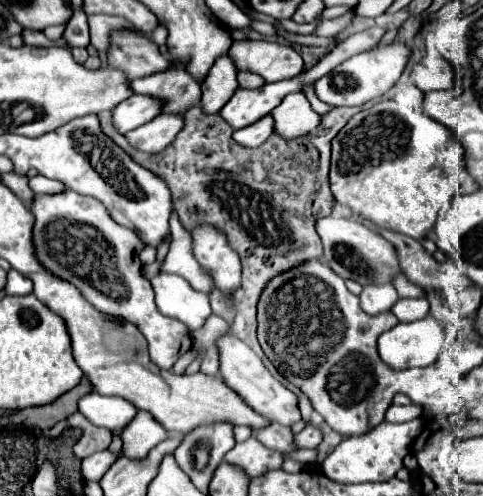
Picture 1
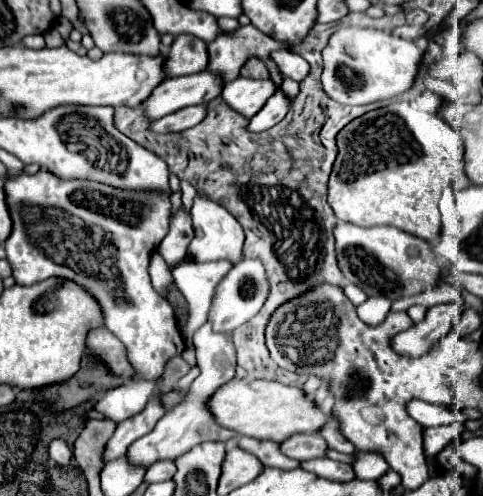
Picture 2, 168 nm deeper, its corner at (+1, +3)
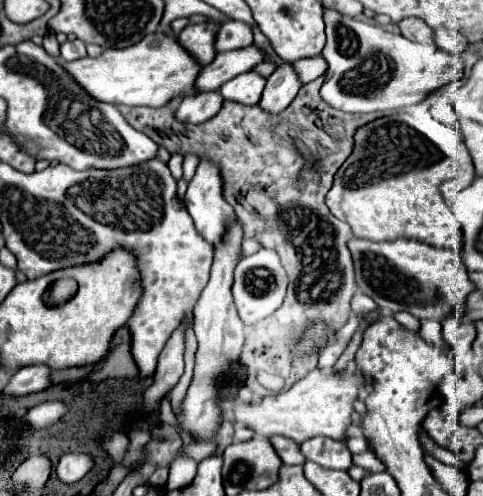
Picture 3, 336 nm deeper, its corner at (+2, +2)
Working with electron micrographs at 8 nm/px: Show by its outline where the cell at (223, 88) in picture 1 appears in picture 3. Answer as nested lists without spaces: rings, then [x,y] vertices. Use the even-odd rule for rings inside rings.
[[[225,21],[217,33],[217,51],[231,51],[239,47],[249,47],[253,43],[251,25],[243,21]]]

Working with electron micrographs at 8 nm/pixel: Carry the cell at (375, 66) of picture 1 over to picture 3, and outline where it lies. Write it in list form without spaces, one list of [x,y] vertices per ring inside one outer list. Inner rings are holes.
[[[325,9],[323,19],[327,33],[323,57],[329,69],[321,87],[321,97],[333,109],[345,113],[375,113],[415,105],[439,87],[463,77],[463,61],[437,45],[409,41],[403,35],[393,35],[377,25],[339,15],[339,11],[331,9]]]

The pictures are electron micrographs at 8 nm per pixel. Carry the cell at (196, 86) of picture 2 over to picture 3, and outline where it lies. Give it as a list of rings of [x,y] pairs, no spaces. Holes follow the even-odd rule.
[[[249,45],[245,49],[235,49],[235,51],[223,51],[215,57],[213,63],[209,63],[201,71],[201,75],[195,81],[195,87],[199,93],[201,91],[215,91],[225,81],[233,79],[239,73],[251,71],[253,67],[257,67],[265,59],[267,59],[265,51],[255,45]]]

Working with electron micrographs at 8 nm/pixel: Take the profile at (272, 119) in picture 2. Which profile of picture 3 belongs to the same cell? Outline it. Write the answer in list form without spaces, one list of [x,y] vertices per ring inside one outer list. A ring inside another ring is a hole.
[[[283,63],[275,69],[275,73],[267,79],[263,97],[259,101],[261,109],[269,111],[269,113],[279,113],[283,111],[299,93],[301,89],[301,81],[293,69],[291,63]]]

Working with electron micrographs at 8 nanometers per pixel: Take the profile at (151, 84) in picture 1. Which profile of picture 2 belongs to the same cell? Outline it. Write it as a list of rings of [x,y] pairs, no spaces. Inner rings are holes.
[[[180,34],[170,48],[170,54],[164,58],[164,74],[172,78],[198,74],[200,70],[206,70],[206,66],[206,42],[200,42],[200,38],[192,34]]]

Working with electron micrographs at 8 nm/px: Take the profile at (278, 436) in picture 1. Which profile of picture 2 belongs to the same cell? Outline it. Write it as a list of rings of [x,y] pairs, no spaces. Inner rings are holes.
[[[292,434],[292,438],[286,438],[280,442],[280,452],[288,454],[288,458],[294,458],[298,462],[310,460],[310,458],[322,458],[326,450],[326,442],[318,438],[316,434]]]

